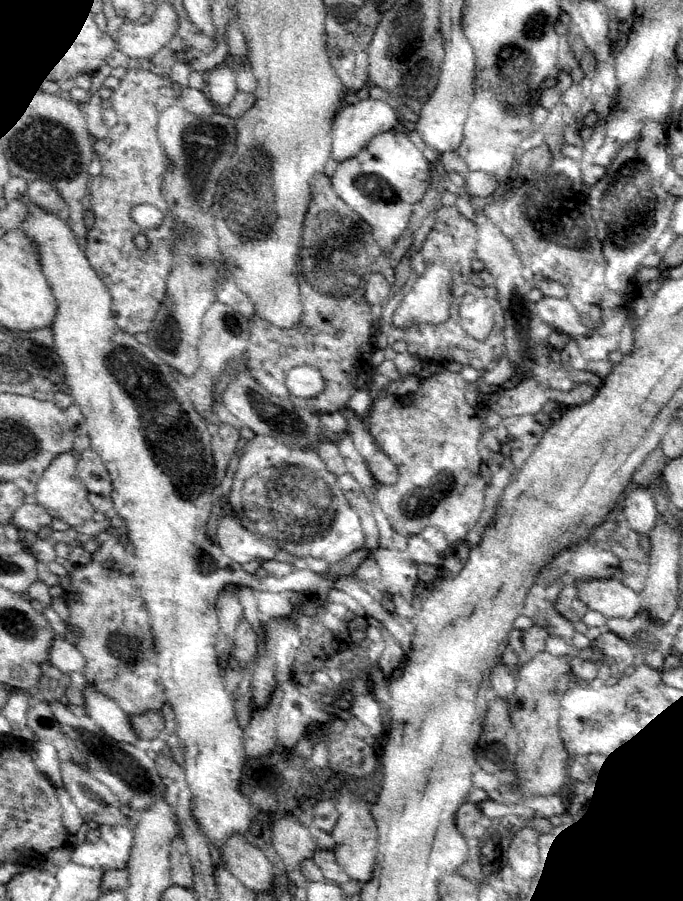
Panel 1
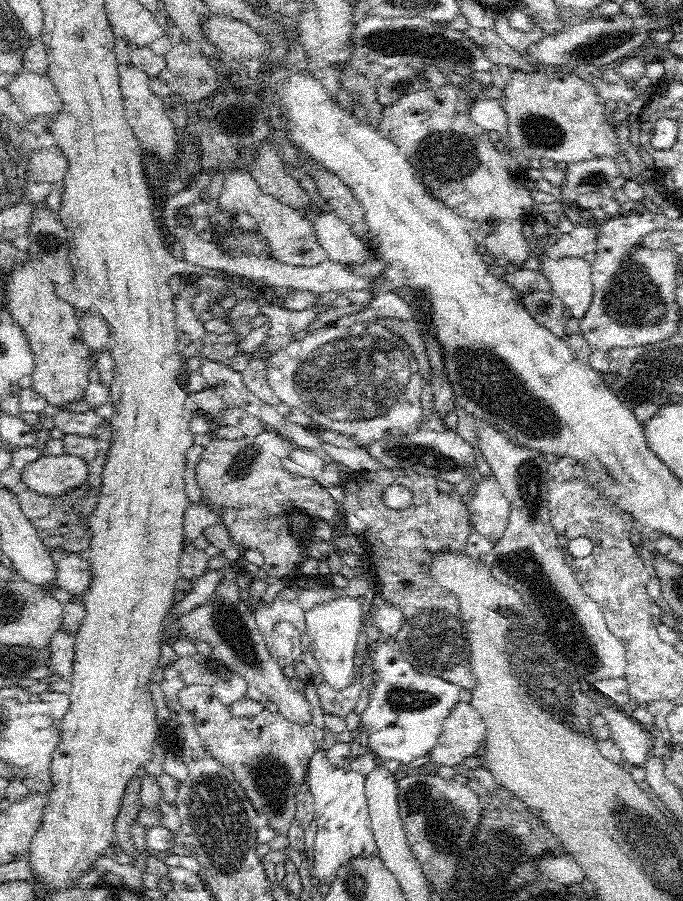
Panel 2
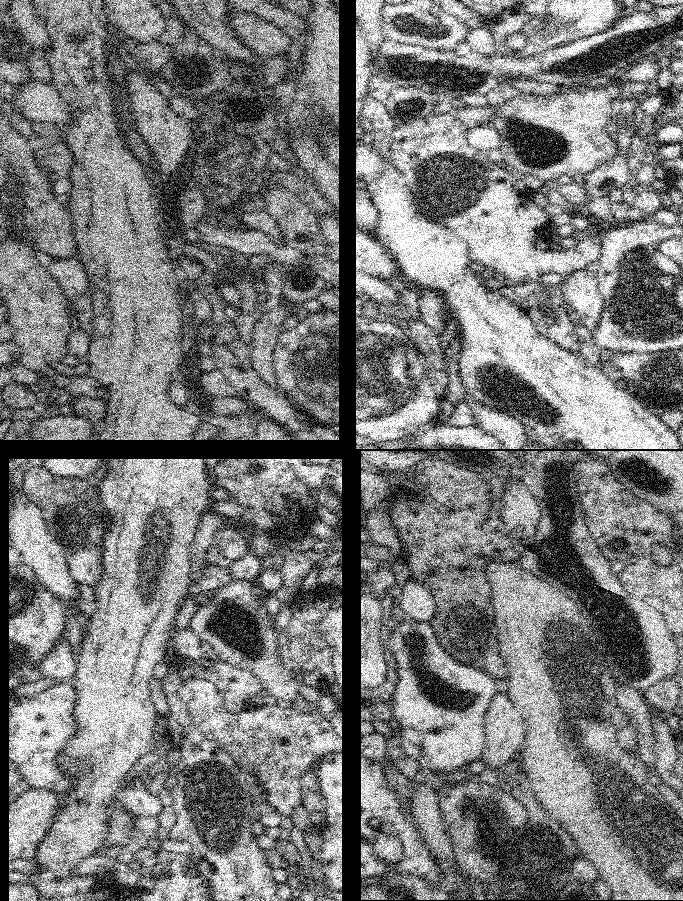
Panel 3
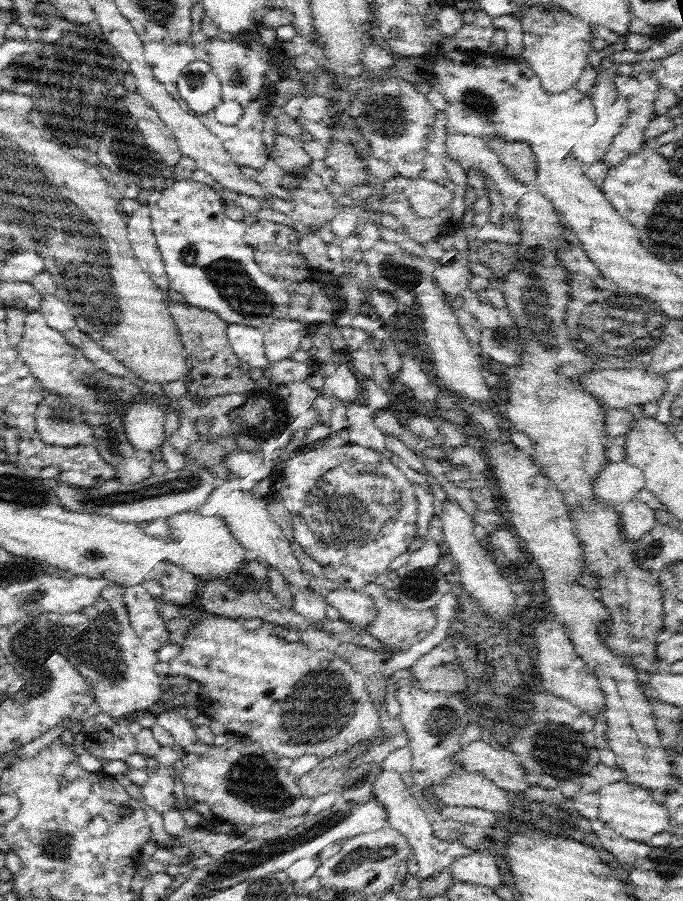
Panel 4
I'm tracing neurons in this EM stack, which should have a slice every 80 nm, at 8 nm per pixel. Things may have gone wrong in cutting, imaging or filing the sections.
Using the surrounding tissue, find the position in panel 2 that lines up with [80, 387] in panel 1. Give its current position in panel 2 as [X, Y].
[589, 380]

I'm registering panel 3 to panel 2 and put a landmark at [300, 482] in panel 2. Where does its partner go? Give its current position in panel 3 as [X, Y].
[314, 487]

